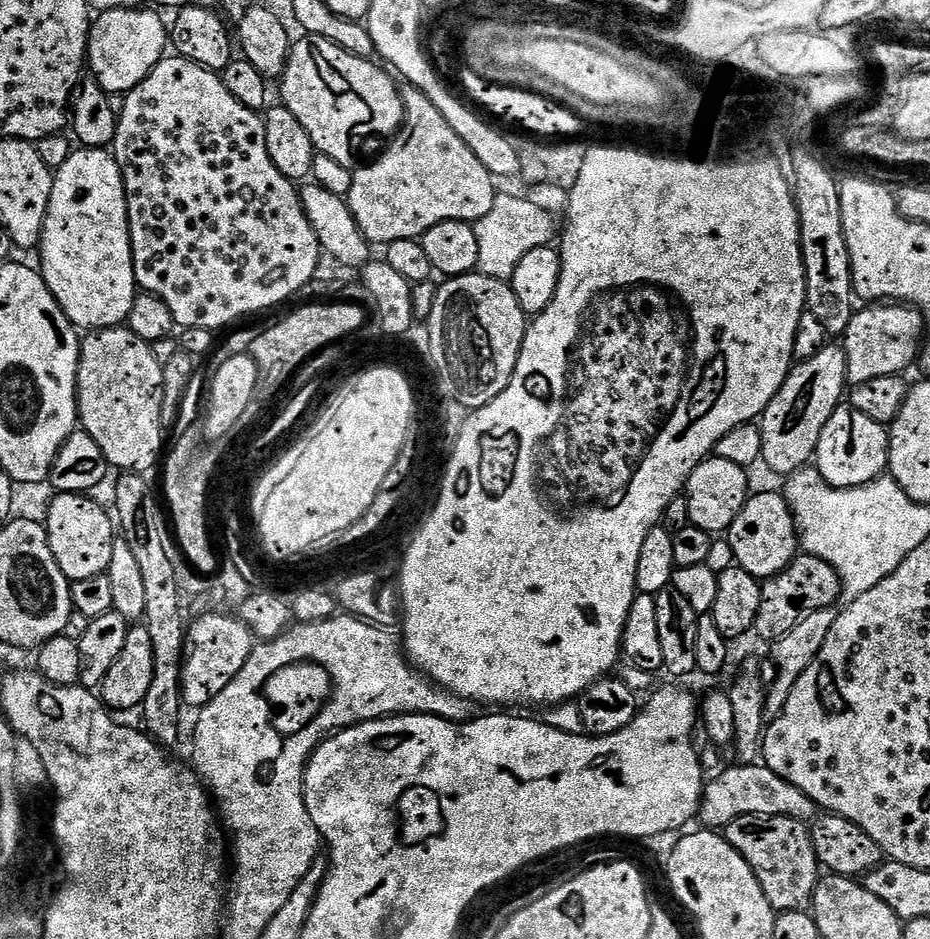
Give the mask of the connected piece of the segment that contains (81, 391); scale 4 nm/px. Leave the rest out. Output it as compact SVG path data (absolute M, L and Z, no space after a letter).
M127 326L118 328L101 328L99 332L94 332L83 337L80 345L80 365L78 366L78 374L76 375L76 407L78 409L78 420L82 425L83 431L90 434L90 438L94 438L94 442L98 442L98 450L102 450L102 454L108 459L109 465L113 469L121 468L121 473L139 473L148 474L152 467L159 465L162 460L164 448L164 435L166 429L162 422L162 406L164 405L164 365L158 362L158 358L154 358L154 350L151 343L142 338L138 338L138 334L134 334Z

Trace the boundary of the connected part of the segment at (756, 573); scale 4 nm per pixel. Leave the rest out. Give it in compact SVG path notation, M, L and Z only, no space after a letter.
M779 491L749 495L738 518L734 518L734 522L728 528L726 539L733 547L733 558L738 567L761 582L786 570L786 566L790 566L796 559L800 548L796 519L792 517L787 500Z

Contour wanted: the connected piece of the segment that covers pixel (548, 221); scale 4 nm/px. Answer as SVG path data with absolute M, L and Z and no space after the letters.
M555 181L534 183L526 189L524 196L497 195L490 214L475 221L478 238L478 271L483 276L493 276L505 282L511 281L514 269L522 256L529 250L538 250L538 246L552 244L558 232L558 224L552 221L551 214L563 215L568 209L568 189L560 187Z

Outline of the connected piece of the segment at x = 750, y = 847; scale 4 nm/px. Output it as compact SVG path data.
M743 816L723 829L725 840L742 854L754 878L762 886L773 912L802 912L812 907L816 885L822 879L822 865L814 854L809 825L789 816Z

